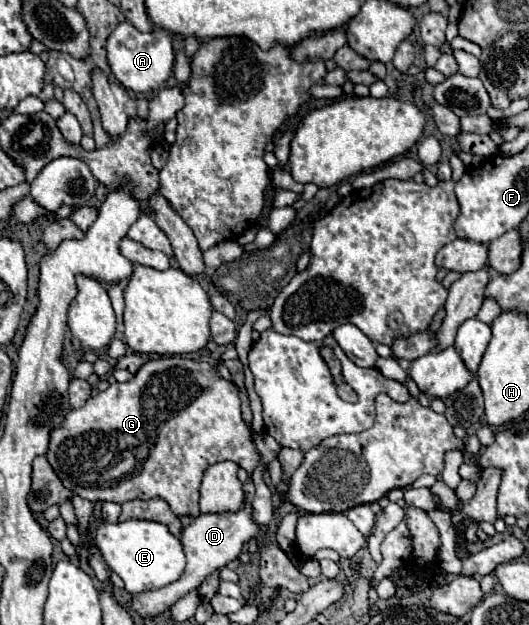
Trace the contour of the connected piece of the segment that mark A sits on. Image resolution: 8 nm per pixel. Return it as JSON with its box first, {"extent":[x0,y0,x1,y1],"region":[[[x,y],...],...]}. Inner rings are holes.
{"extent":[107,24,173,92],"region":[[[119,24],[107,40],[107,60],[115,78],[133,92],[151,92],[165,84],[173,70],[173,34],[167,30],[155,30],[149,34],[139,32],[133,24]]]}

